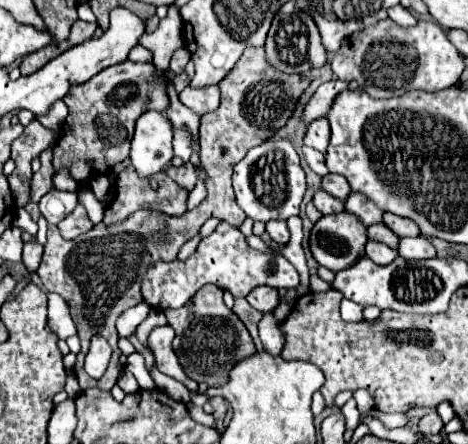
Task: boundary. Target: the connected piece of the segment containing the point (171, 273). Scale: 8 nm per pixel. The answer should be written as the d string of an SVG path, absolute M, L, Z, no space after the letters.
M221 221L209 237L203 237L203 241L199 243L199 249L187 261L151 263L141 283L141 295L145 303L153 309L159 309L159 311L179 309L187 305L203 285L209 285L209 283L221 287L223 291L229 291L233 297L247 297L249 291L253 291L253 287L259 287L259 285L269 285L275 289L297 287L299 273L295 271L293 265L289 265L289 261L283 255L251 249L237 227Z

